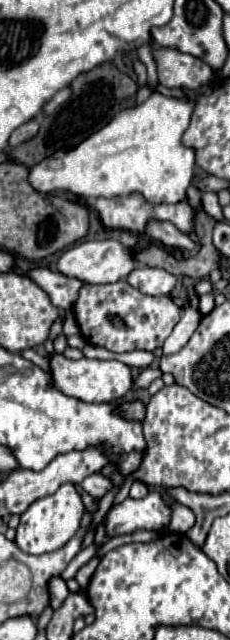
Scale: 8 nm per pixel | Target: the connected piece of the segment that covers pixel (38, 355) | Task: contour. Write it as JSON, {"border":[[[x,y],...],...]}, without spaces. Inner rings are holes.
{"border":[[[44,344],[35,348],[27,349],[21,353],[21,355],[39,366],[45,372],[50,373],[49,359],[44,348]]]}

